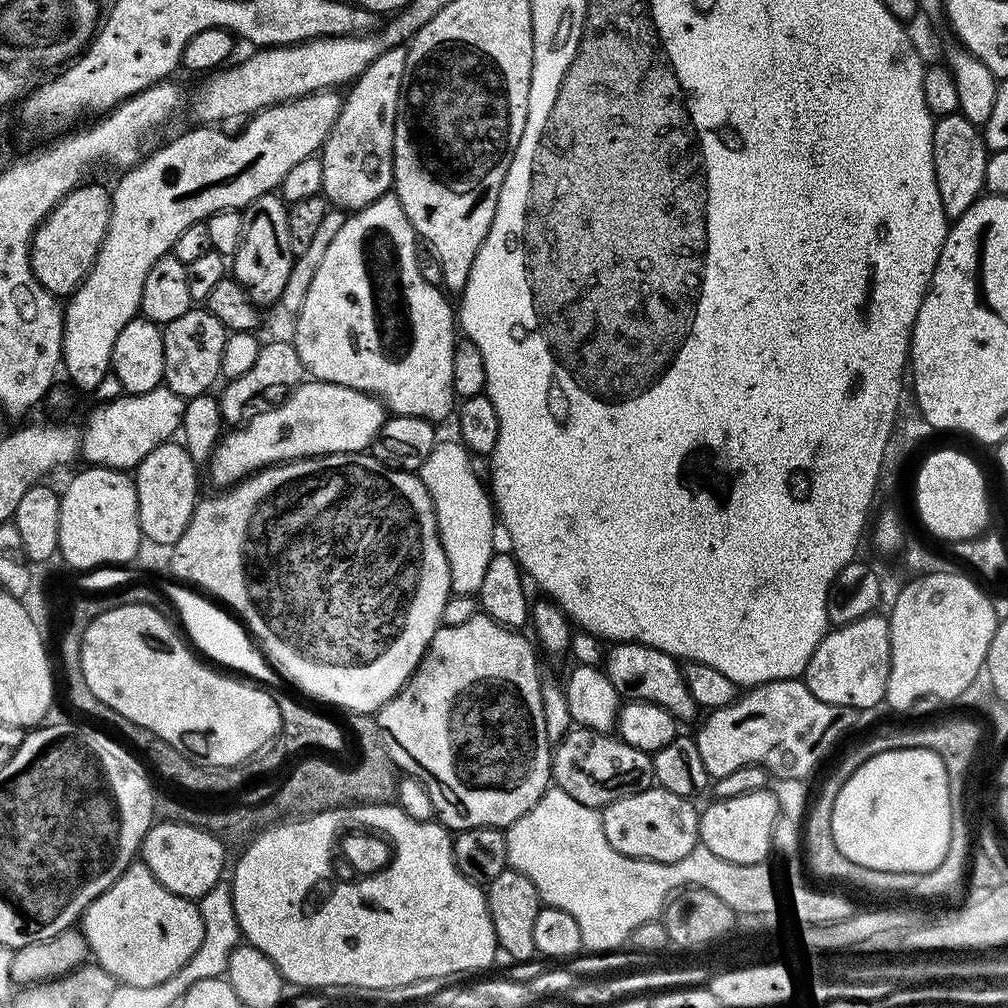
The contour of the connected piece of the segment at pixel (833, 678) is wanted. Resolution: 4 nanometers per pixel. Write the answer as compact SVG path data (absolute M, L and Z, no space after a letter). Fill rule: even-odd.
M873 614L858 622L833 627L814 650L802 677L805 684L822 702L830 702L847 708L867 710L885 699L888 691L888 675L892 665L892 626L887 615Z

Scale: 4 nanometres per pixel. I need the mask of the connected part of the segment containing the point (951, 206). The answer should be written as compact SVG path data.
M953 114L941 116L932 125L932 153L934 154L934 174L938 182L938 198L942 198L942 210L948 215L949 221L956 221L974 202L980 199L985 191L986 162L990 150L984 145L981 129L968 121L965 116Z

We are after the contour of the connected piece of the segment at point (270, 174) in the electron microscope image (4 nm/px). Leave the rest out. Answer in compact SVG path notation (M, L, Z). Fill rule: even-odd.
M339 91L315 92L287 104L275 104L257 112L237 136L227 136L216 126L196 126L193 132L184 132L177 140L161 143L155 152L144 157L134 168L127 169L124 176L111 189L112 213L108 233L98 250L96 260L80 287L67 297L64 313L64 350L62 364L68 368L68 376L80 388L96 388L109 375L112 367L112 351L118 334L126 322L137 319L142 298L142 282L150 274L150 266L158 258L171 253L178 234L186 226L207 221L215 212L227 208L243 210L254 198L279 189L282 178L302 158L315 156L324 147L330 130L340 114L342 96Z

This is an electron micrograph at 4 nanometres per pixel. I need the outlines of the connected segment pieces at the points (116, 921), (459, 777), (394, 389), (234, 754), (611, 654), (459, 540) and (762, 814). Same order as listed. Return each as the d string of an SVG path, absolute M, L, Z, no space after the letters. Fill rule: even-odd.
M134 862L123 874L96 899L82 917L82 931L88 940L89 953L95 963L105 968L110 975L116 977L121 984L130 986L158 986L158 982L166 982L178 970L190 962L194 950L202 946L202 918L199 907L189 897L174 894L142 862Z
M477 614L465 622L463 626L442 626L434 634L429 642L420 665L412 672L412 677L402 686L400 693L390 702L381 706L380 711L375 713L375 718L380 731L387 739L383 741L385 750L390 754L393 764L401 773L413 776L424 787L432 808L437 812L439 823L449 830L463 830L465 828L498 828L507 829L522 814L526 814L544 797L552 778L552 749L546 736L546 723L543 718L542 694L540 693L540 680L542 670L536 665L537 649L533 641L528 640L519 631L506 628L504 625L494 622L489 616Z
M395 194L379 196L372 204L353 211L345 219L342 230L338 230L334 242L330 242L330 247L327 248L326 255L322 257L322 262L318 262L318 274L314 274L314 282L310 282L310 290L306 290L306 302L302 302L302 310L295 313L294 343L298 350L298 358L302 358L304 371L309 377L353 388L359 392L367 392L369 396L375 396L389 413L397 416L417 416L423 420L441 422L440 420L446 419L447 416L449 419L454 412L452 375L454 374L454 346L458 339L458 324L454 319L453 305L452 308L448 305L447 298L449 297L437 285L426 282L426 278L418 274L417 247L416 232L412 229L410 218L406 218L406 210L402 210L402 202Z
M149 604L118 606L94 618L94 622L90 622L90 626L84 631L80 651L80 665L88 689L99 700L106 702L110 710L118 710L122 718L130 718L130 722L150 730L170 746L183 749L197 761L206 764L241 764L257 755L265 746L271 745L280 731L280 711L276 705L276 696L255 683L245 682L231 675L219 676L215 672L217 669L207 663L199 664L192 657L193 649L185 643L181 633L172 629L172 622Z
M633 640L616 642L609 648L612 649L608 652L606 671L614 690L619 692L621 697L627 698L629 701L641 700L662 706L680 722L697 719L698 709L686 686L677 657L645 644L635 644Z
M437 443L434 450L430 450L430 458L422 462L418 469L420 481L426 486L430 498L434 502L436 521L438 522L438 534L442 546L446 550L446 562L450 566L450 578L452 579L453 592L472 592L479 589L480 576L486 574L486 566L494 554L492 548L492 508L488 505L487 496L480 492L480 480L472 469L472 464L466 457L466 449L463 444Z
M772 790L742 794L738 798L713 799L708 809L700 812L699 843L710 854L735 864L762 864L773 851L772 835L780 813L780 801Z

